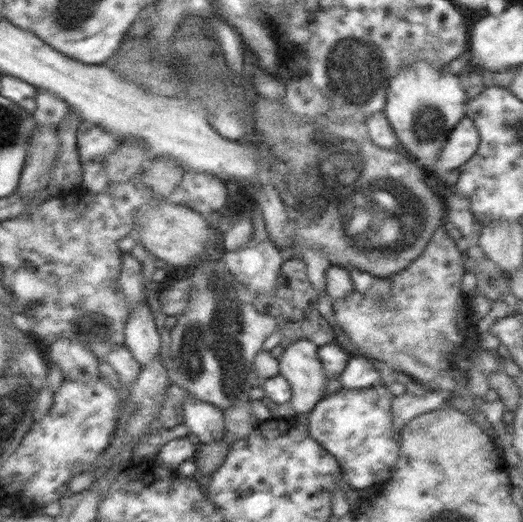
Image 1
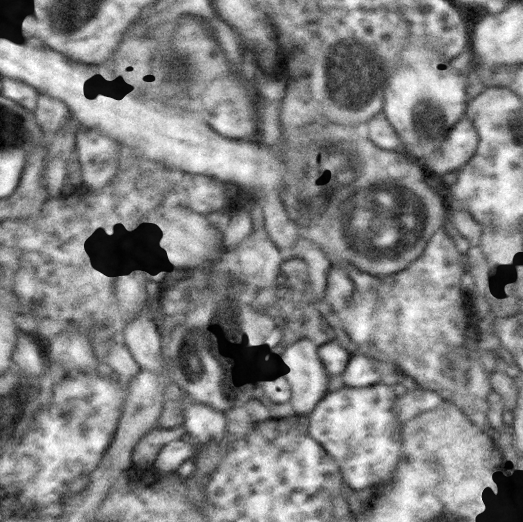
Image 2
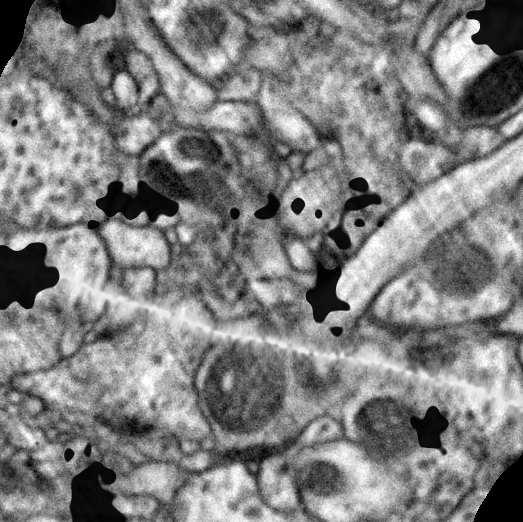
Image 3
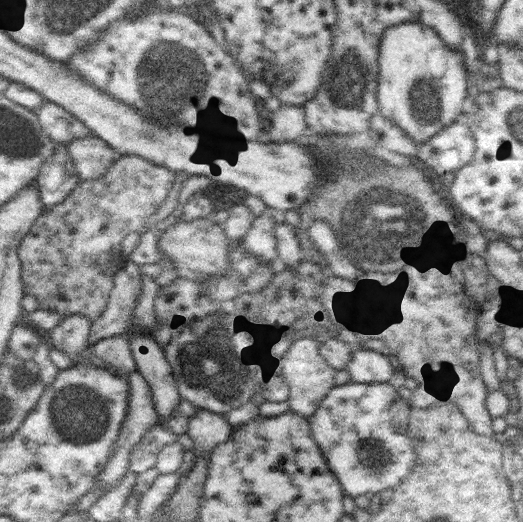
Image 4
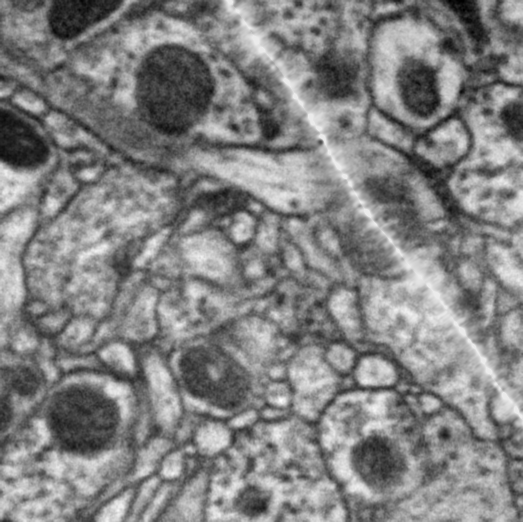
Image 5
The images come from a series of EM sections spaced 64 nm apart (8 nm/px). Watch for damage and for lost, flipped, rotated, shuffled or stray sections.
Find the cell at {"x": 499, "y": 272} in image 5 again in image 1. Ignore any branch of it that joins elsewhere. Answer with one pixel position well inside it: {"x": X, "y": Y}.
{"x": 504, "y": 242}

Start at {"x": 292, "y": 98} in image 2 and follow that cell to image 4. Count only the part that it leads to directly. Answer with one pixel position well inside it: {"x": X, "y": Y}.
{"x": 287, "y": 123}

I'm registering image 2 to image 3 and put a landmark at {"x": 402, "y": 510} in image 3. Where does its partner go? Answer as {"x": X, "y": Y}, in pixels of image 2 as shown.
{"x": 418, "y": 26}

